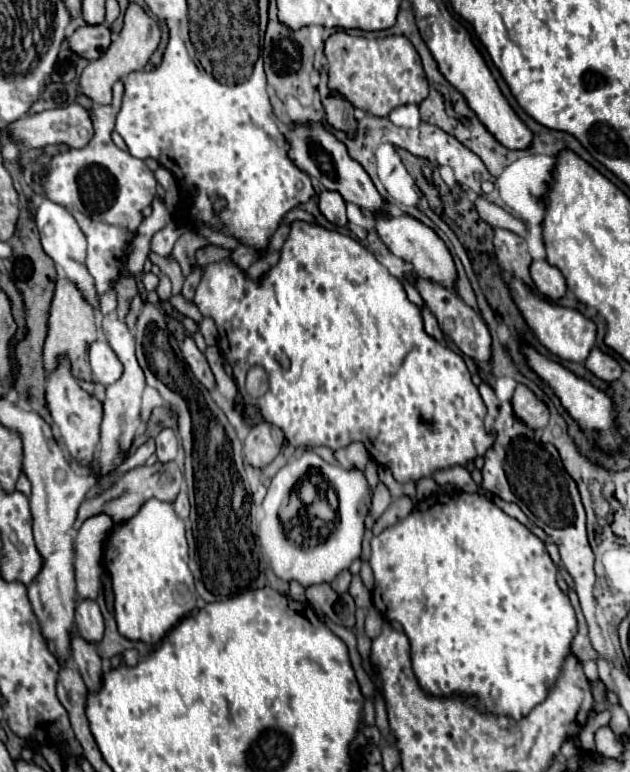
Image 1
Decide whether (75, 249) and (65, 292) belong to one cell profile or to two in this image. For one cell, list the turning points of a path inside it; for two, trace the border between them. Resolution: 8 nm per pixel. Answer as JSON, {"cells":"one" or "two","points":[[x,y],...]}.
{"cells":"two","points":[[60,276],[78,287],[86,302],[94,309],[97,317]]}

